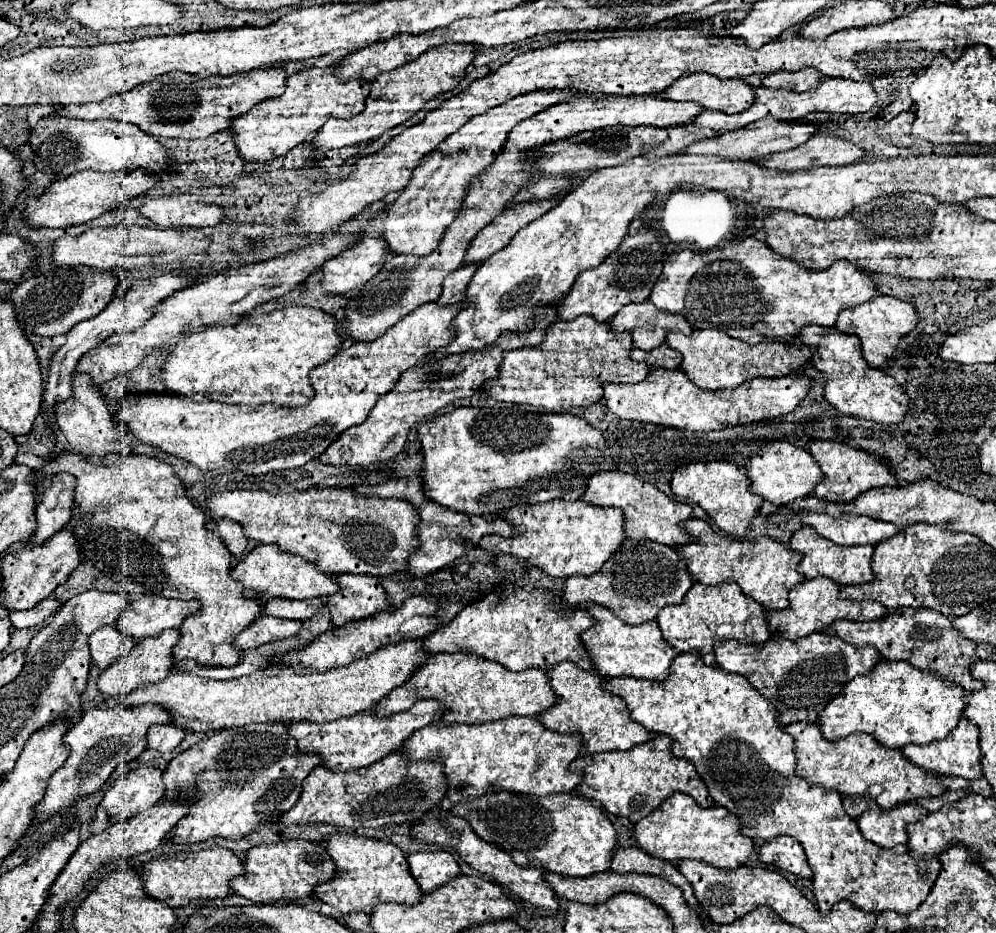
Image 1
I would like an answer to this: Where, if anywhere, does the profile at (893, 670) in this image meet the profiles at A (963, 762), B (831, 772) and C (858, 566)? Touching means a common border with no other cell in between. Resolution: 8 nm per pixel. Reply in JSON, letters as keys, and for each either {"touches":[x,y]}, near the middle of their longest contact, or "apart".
{"A":{"touches":[934,740]},"B":{"touches":[853,733]},"C":"apart"}

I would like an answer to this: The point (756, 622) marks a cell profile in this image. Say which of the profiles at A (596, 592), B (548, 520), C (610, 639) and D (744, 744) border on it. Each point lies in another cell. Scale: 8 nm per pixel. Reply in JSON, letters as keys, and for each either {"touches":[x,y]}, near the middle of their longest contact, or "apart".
{"A":{"touches":[676,604]},"B":"apart","C":{"touches":[664,638]},"D":{"touches":[700,657]}}

